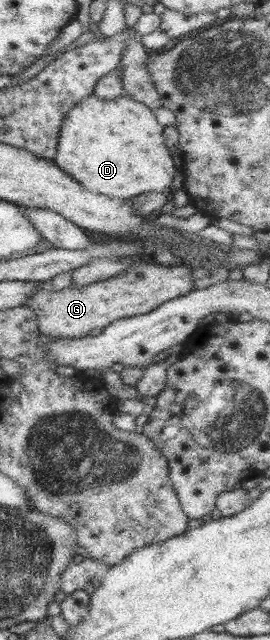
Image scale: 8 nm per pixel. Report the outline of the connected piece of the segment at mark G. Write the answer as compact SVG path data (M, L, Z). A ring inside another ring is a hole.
M143 263L135 265L135 268L127 268L108 280L79 289L71 284L68 288L53 292L50 282L45 282L38 284L39 290L25 301L25 306L34 312L41 335L55 340L84 338L92 329L104 328L121 318L147 314L163 302L189 294L194 290L191 272L187 266L173 264L165 268Z

